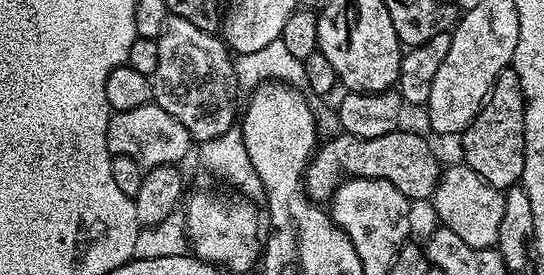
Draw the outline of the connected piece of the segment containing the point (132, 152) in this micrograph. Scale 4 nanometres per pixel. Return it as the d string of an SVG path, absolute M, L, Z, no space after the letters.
M155 103L138 106L138 110L112 112L108 117L106 142L112 156L129 156L145 169L163 164L179 165L180 159L194 148L194 141L186 126Z

